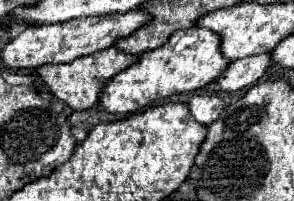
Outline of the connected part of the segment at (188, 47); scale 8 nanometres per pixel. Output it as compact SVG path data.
M202 27L182 29L176 31L176 35L168 39L168 43L158 49L146 51L132 67L108 79L108 83L100 91L98 105L108 113L136 113L156 99L194 91L212 83L228 63L230 61L220 55L220 37L214 31Z

